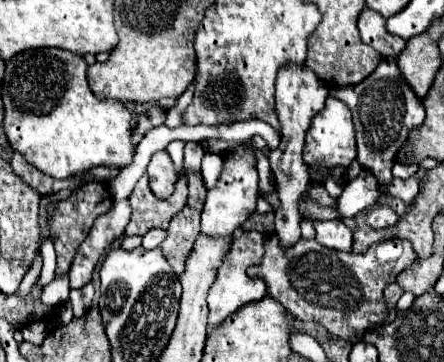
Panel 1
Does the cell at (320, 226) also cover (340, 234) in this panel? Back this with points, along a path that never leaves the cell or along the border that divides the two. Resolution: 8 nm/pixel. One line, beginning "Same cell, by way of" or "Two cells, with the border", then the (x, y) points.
Same cell, by way of (330, 228)

